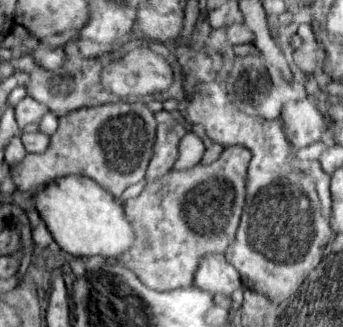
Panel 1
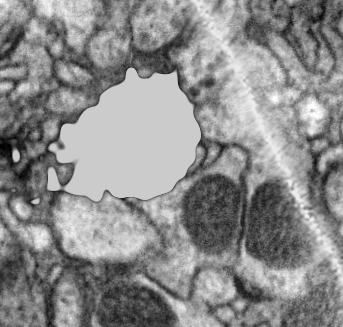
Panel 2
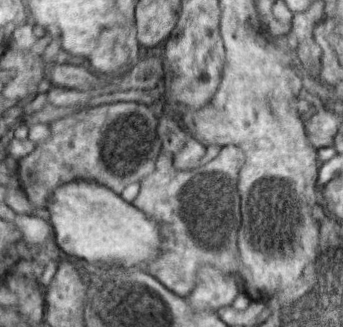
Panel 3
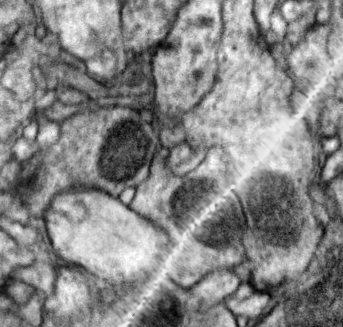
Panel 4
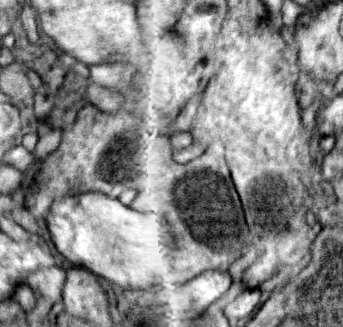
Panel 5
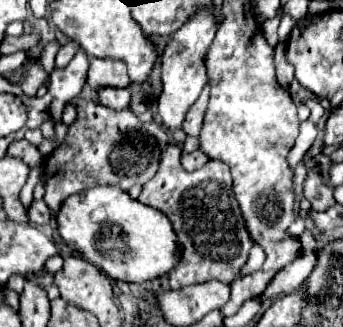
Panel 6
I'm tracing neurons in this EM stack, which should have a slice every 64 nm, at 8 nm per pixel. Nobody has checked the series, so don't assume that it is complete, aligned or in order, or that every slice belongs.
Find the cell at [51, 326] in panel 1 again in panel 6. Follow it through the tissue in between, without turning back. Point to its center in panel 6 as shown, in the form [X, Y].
[83, 284]

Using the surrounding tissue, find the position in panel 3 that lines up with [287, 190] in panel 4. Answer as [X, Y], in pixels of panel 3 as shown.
[284, 191]

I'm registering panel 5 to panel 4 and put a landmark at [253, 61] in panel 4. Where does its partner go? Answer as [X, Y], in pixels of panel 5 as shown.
[262, 45]

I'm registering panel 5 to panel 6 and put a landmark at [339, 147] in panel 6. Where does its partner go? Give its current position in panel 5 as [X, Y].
[339, 139]

